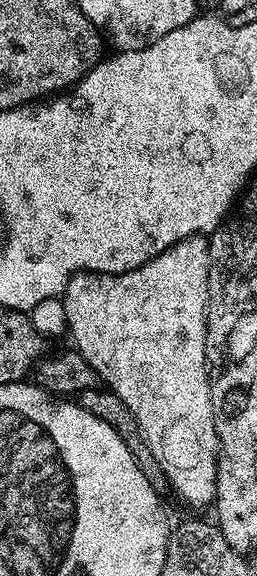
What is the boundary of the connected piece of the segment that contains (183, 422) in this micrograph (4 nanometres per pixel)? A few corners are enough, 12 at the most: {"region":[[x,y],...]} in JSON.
{"region":[[209,242],[76,273],[72,348],[168,488],[217,499]]}

